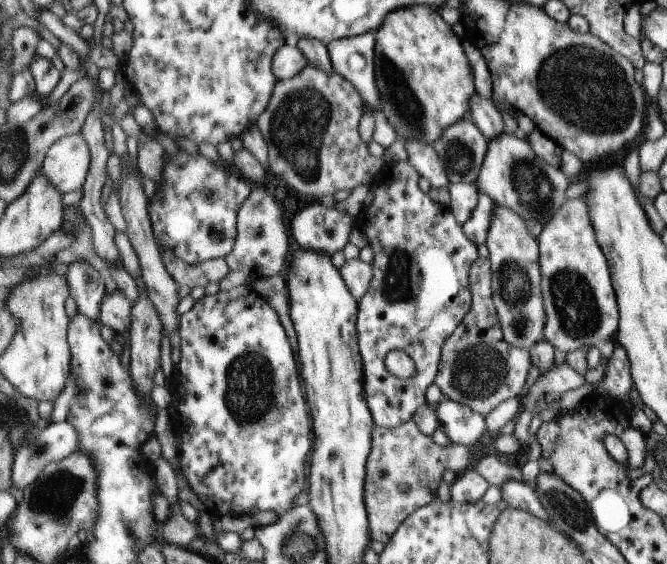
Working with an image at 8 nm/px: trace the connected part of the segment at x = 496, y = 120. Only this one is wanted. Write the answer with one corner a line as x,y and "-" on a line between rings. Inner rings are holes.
475,94
471,98
470,115
489,141
499,138
505,132
505,120
497,110
494,100

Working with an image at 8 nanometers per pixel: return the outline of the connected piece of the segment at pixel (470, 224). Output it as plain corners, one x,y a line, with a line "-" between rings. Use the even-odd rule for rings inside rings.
479,193
479,206
475,208
473,216
463,225
463,230
466,231
467,238
471,242
485,244
495,216
495,208
497,203
488,194

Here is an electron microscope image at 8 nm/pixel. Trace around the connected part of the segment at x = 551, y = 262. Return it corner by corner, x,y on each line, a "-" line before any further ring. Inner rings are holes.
584,197
568,199
551,222
544,225
542,233
537,237
540,254
542,255
542,291
547,311
546,338
559,351
566,354
577,350
586,351
589,347
597,349
609,338
615,337
619,330
620,318
618,296
615,296
610,262
606,253
599,246
594,219
591,218
591,209

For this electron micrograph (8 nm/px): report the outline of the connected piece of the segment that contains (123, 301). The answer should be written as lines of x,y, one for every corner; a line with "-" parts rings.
119,288
111,294
105,294
99,320
101,324
112,328
115,333
128,337
133,322
132,303

